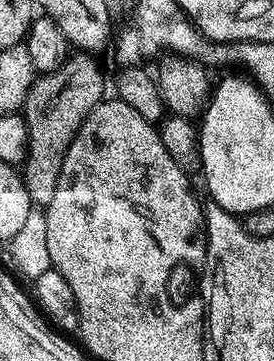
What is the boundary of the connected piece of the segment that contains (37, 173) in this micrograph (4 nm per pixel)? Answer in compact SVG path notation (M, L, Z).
M82 50L67 55L58 68L51 72L41 73L35 79L26 94L25 102L22 103L20 115L26 122L26 159L21 165L20 171L22 182L30 195L31 205L45 206L52 202L52 194L56 194L56 182L62 169L64 154L68 150L76 130L80 127L87 114L97 104L101 104L107 95L108 80L102 77L102 68L93 58L93 55L87 54Z

